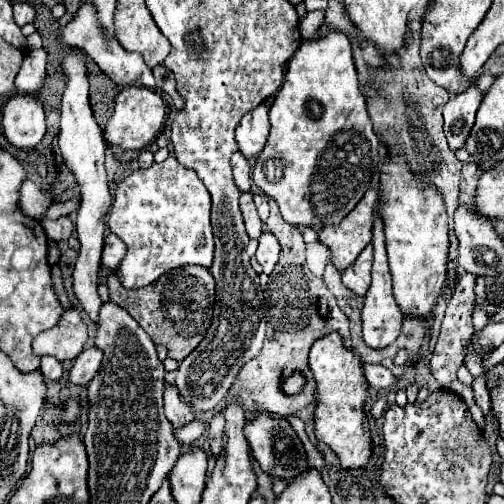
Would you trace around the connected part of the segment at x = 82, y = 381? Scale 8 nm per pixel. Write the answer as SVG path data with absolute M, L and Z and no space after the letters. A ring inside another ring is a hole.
M88 348L88 350L84 350L76 358L76 362L74 362L72 370L70 370L70 382L86 386L94 378L94 374L98 372L100 362L102 362L100 348Z

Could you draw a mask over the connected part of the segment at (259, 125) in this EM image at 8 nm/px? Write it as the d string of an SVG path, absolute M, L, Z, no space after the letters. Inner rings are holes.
M260 104L256 110L246 114L236 128L236 142L246 158L256 158L268 140L268 104Z

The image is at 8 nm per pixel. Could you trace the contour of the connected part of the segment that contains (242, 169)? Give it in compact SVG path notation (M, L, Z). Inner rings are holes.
M234 152L230 164L232 164L232 170L234 170L234 182L240 188L240 192L250 190L250 166L248 166L248 160L240 152Z

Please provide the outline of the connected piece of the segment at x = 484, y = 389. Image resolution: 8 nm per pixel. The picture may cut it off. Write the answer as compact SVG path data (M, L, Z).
M484 376L476 378L474 384L472 384L472 390L474 390L476 404L482 408L482 412L490 414L490 392L488 392L488 386L486 386L486 378Z

